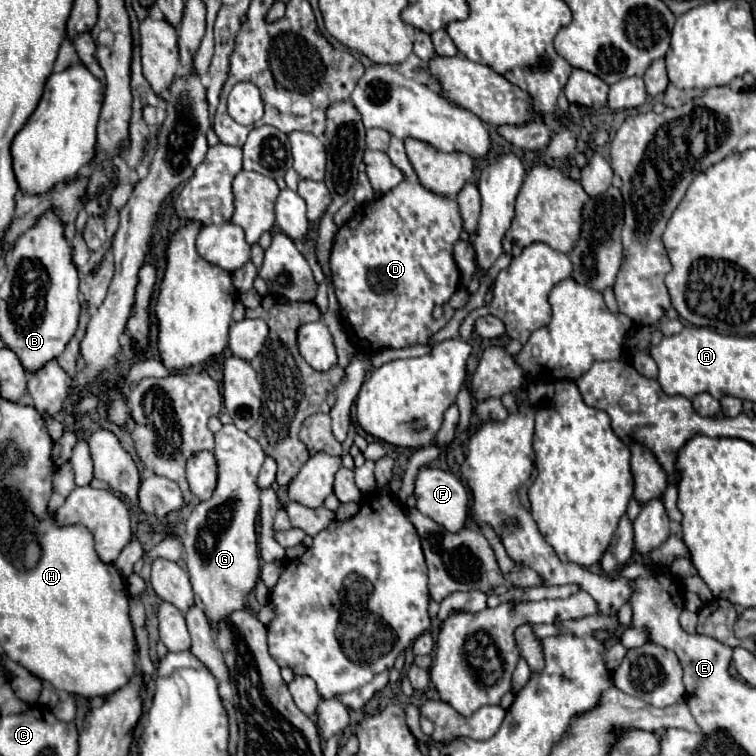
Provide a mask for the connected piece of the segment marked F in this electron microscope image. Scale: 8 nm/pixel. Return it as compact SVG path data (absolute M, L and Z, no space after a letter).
M424 467L418 473L416 479L416 509L424 515L428 515L430 519L434 519L438 525L442 525L446 531L450 533L458 533L464 529L466 521L468 521L468 509L470 509L470 495L468 489L464 487L464 483L460 481L460 477L456 477L454 473L436 469L436 467Z

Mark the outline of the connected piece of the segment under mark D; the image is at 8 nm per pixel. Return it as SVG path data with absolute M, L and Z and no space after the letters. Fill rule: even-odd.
M402 181L380 199L366 203L350 223L338 229L330 255L330 269L336 299L340 301L342 323L358 349L364 353L376 353L382 349L426 345L430 337L452 319L454 309L448 301L460 283L460 271L452 257L452 247L460 239L460 231L462 217L456 199L436 195L412 181ZM436 305L444 307L440 319L432 315Z

